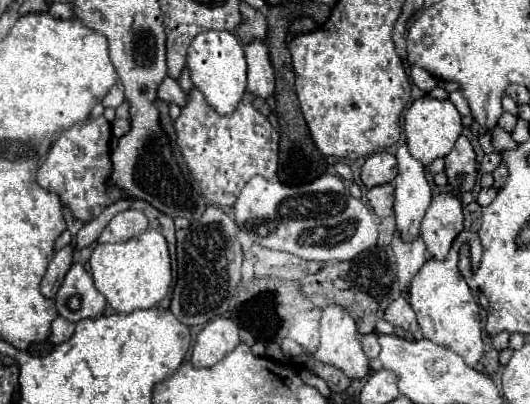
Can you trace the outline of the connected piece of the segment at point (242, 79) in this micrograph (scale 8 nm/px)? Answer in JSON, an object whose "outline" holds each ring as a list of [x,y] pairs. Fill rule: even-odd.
{"outline":[[[204,31],[188,47],[186,64],[192,83],[204,93],[208,105],[220,113],[230,115],[246,91],[246,59],[244,49],[230,31]]]}

